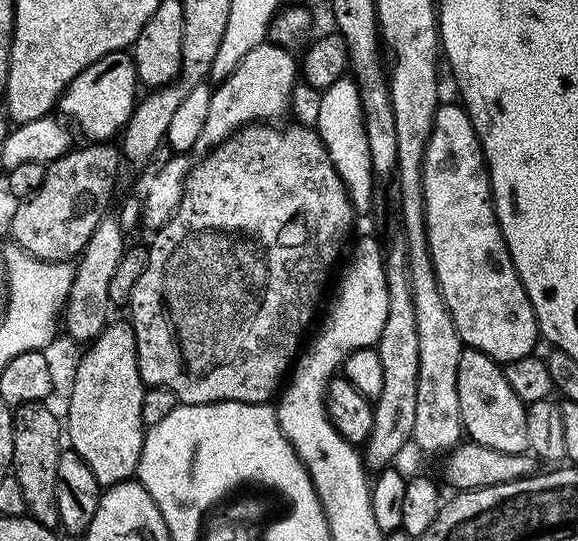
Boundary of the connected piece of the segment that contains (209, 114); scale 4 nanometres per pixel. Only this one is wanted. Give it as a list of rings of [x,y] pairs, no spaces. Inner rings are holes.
[[[269,43],[252,47],[252,51],[242,56],[233,71],[213,86],[197,148],[209,151],[239,129],[245,129],[247,125],[270,123],[275,120],[273,117],[280,116],[290,105],[294,76],[296,79],[300,73],[294,57],[295,54],[291,50]]]

